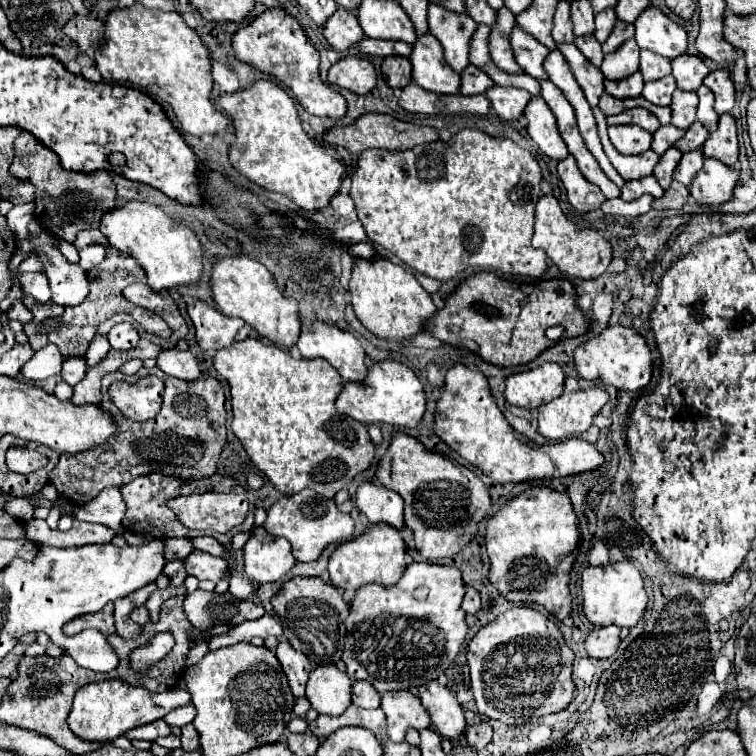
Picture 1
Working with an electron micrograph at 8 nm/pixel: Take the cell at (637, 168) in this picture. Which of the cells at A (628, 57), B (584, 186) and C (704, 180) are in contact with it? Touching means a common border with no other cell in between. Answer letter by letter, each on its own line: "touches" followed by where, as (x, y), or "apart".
A: apart
B: apart
C: apart

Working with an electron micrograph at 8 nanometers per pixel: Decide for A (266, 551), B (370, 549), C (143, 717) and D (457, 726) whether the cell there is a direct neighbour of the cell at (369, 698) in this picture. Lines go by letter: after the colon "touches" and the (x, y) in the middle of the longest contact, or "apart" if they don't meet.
A: apart
B: apart
C: apart
D: apart

